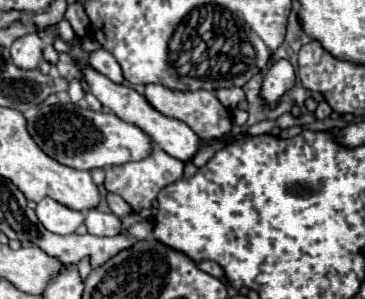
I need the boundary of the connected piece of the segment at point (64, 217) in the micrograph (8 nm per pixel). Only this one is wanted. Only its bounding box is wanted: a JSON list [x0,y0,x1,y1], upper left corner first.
[35,197,85,235]

